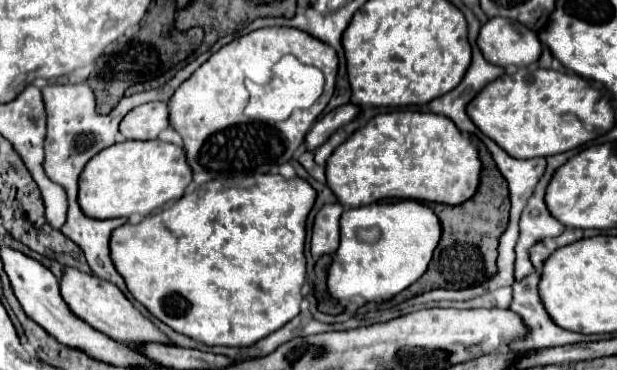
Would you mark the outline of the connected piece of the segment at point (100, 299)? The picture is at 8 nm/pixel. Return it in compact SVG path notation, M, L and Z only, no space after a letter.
M66 268L60 280L60 292L76 316L86 320L92 328L96 328L98 332L104 332L112 340L118 340L124 344L136 344L136 346L150 344L150 342L174 346L174 342L152 320L148 320L140 310L136 310L132 302L114 284L100 280L98 276L84 274L76 268Z

